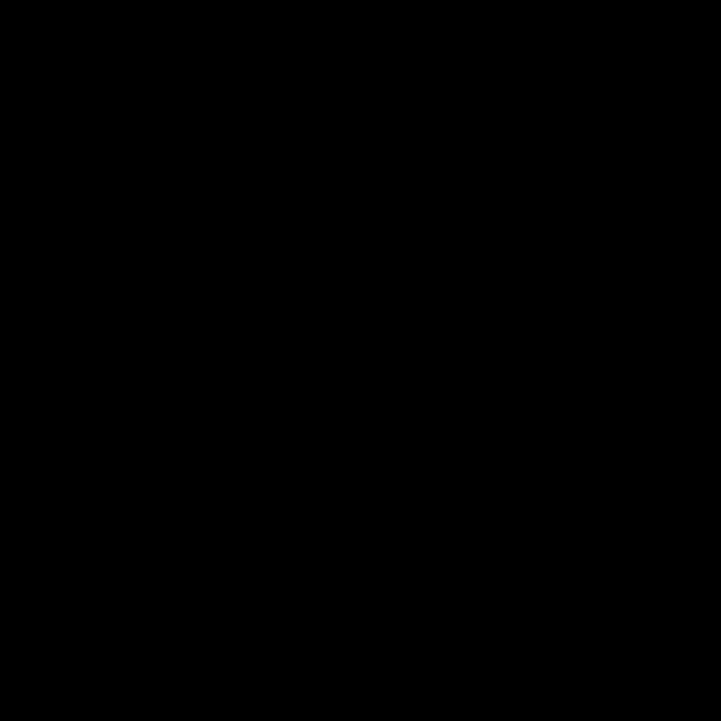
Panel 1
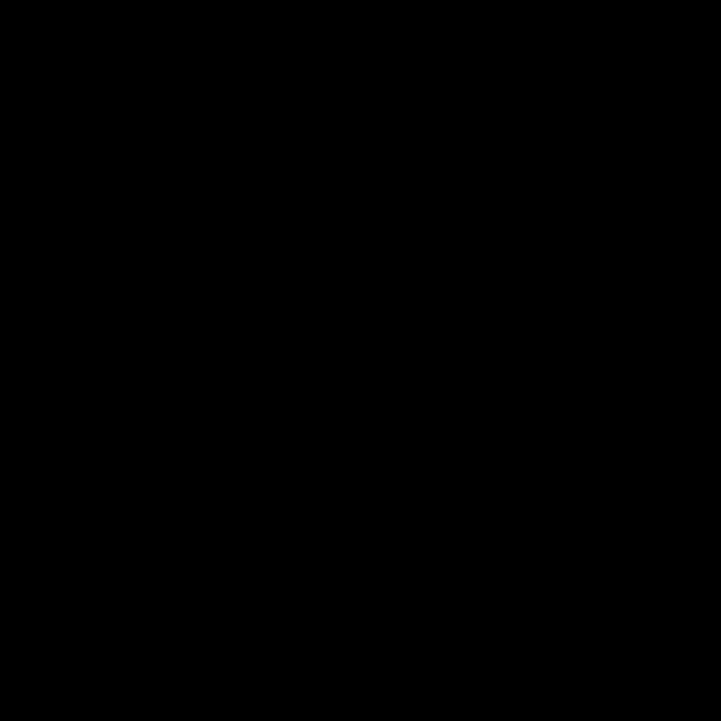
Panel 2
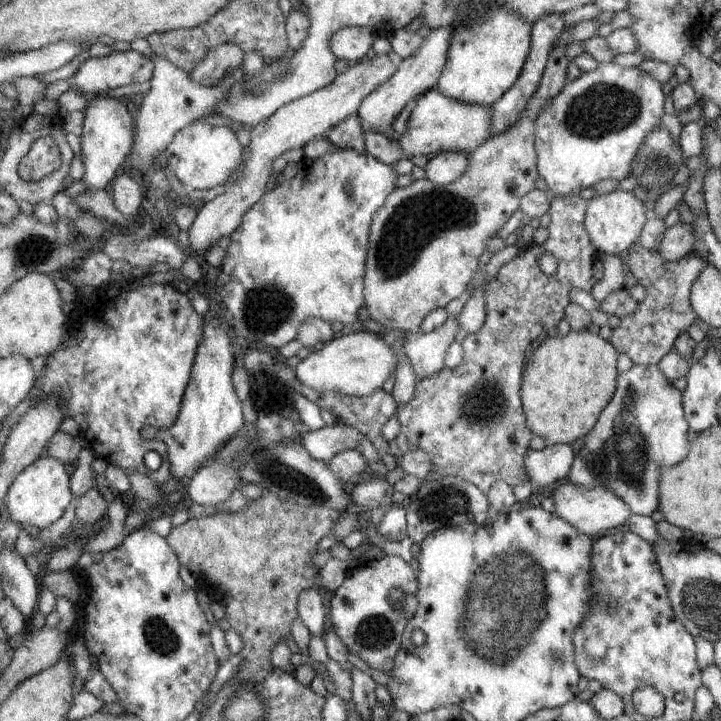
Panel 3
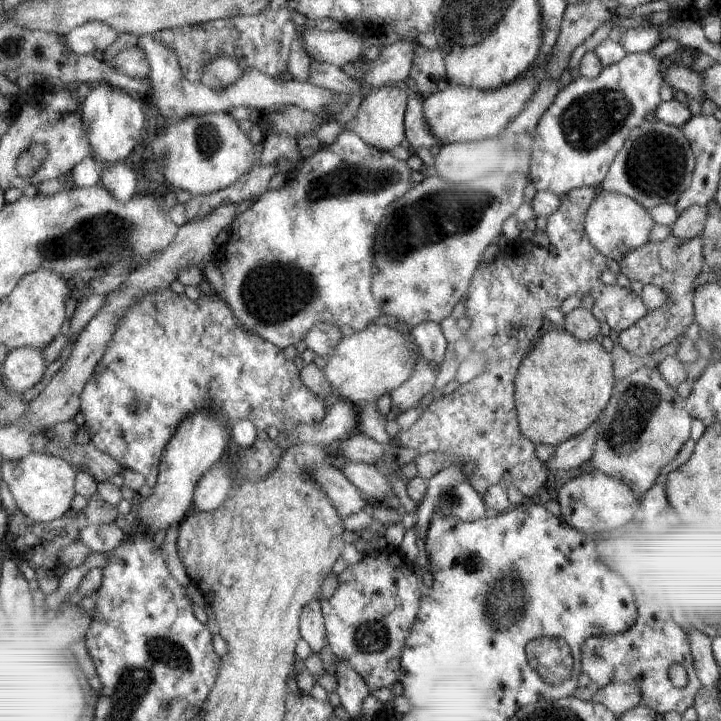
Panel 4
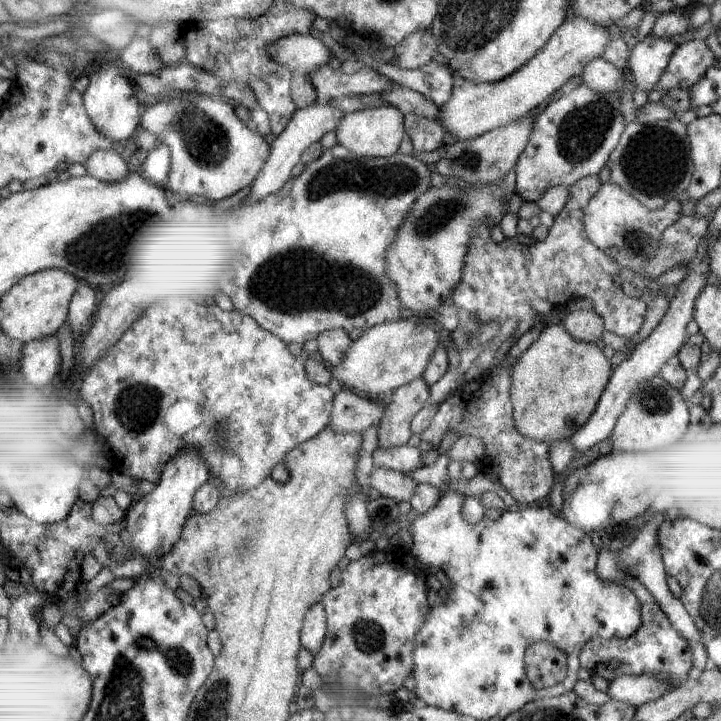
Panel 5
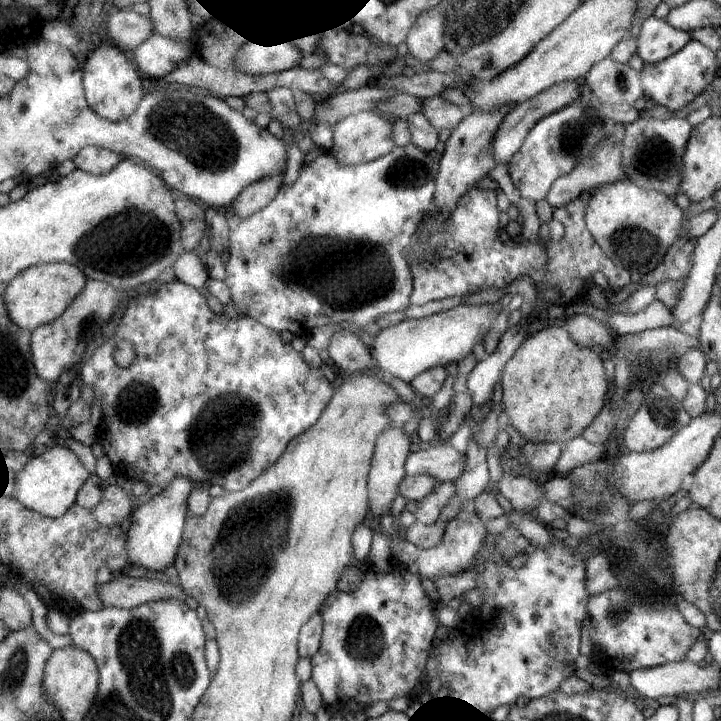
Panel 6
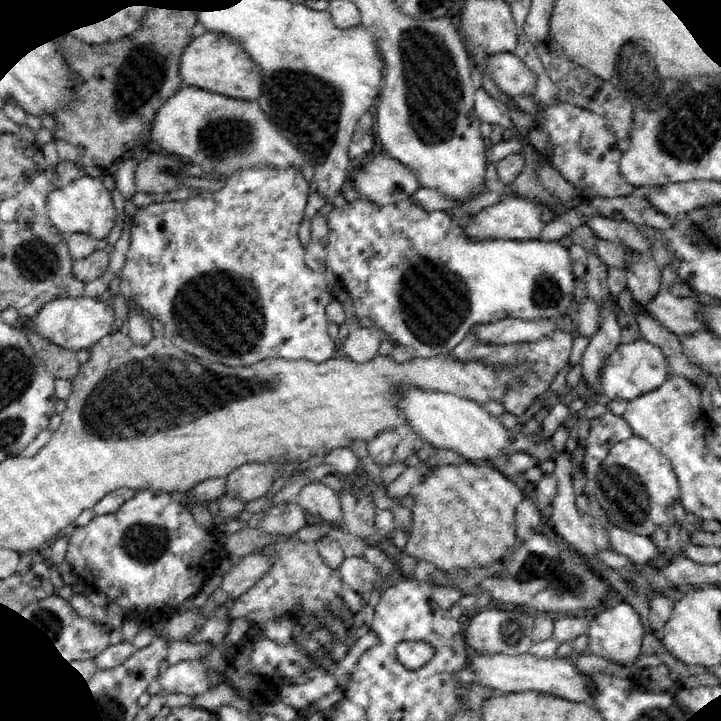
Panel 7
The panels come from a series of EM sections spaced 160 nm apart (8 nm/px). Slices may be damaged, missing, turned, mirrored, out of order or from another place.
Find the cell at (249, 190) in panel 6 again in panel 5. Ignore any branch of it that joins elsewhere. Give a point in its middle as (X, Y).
(307, 125)

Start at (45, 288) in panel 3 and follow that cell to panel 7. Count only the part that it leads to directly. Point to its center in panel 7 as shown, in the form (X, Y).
(213, 62)

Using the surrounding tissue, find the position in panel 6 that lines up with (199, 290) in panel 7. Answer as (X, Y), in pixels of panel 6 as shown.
(203, 439)

